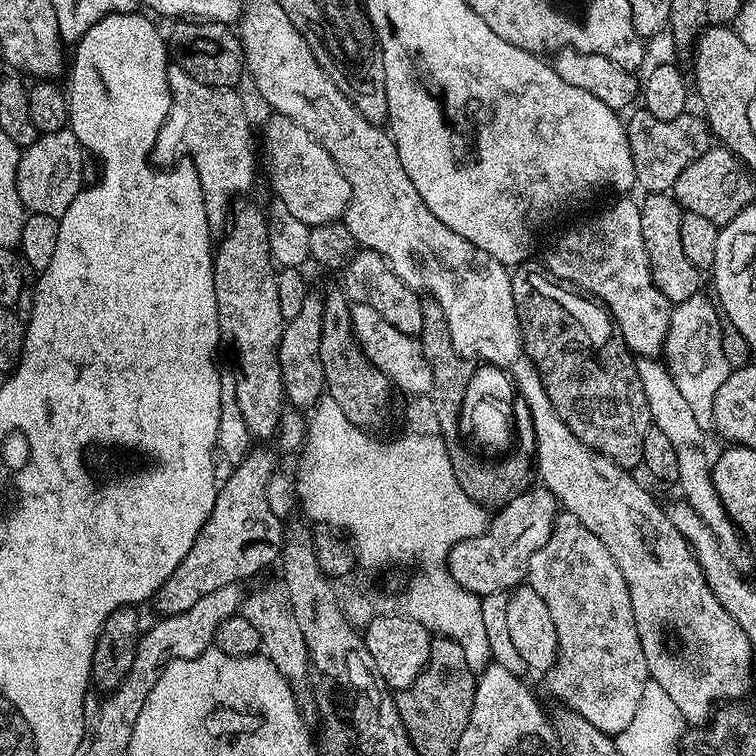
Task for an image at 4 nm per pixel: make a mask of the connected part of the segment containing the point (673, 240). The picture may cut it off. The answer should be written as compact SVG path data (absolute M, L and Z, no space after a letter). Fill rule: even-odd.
M649 192L639 201L640 225L642 226L642 242L646 242L646 254L650 258L650 274L654 278L654 286L662 290L669 304L675 306L686 302L691 296L701 291L701 269L686 258L682 250L682 218L684 212L676 197L668 192Z

